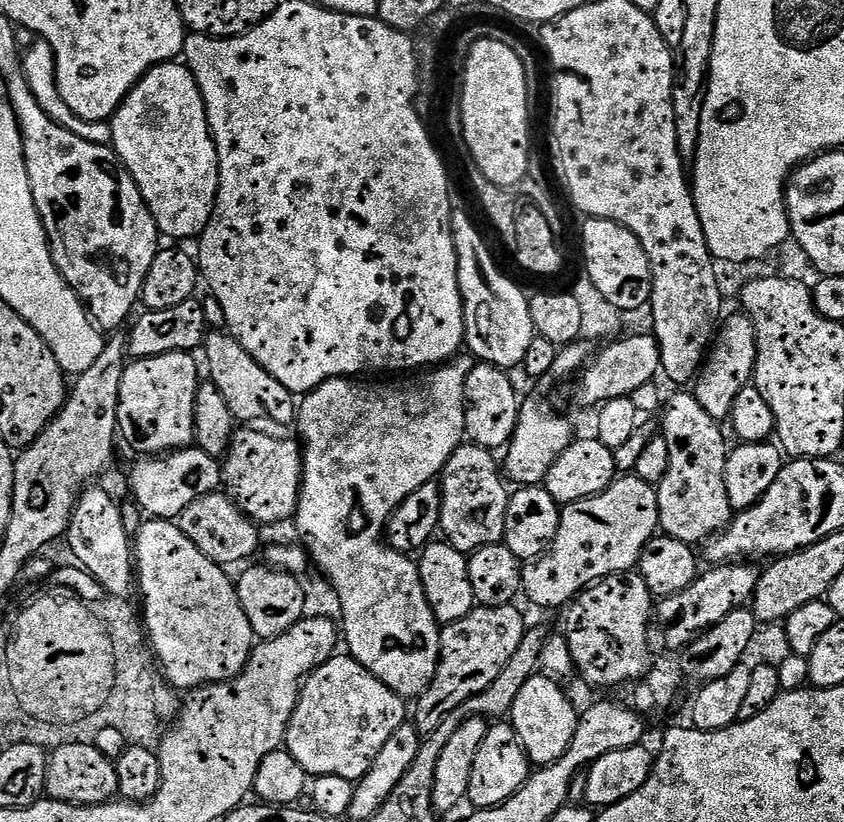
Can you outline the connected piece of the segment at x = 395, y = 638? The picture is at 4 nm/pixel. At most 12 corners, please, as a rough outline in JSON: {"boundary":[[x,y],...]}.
{"boundary":[[471,355],[298,404],[294,525],[352,659],[405,698],[440,661],[396,507],[465,443]]}

